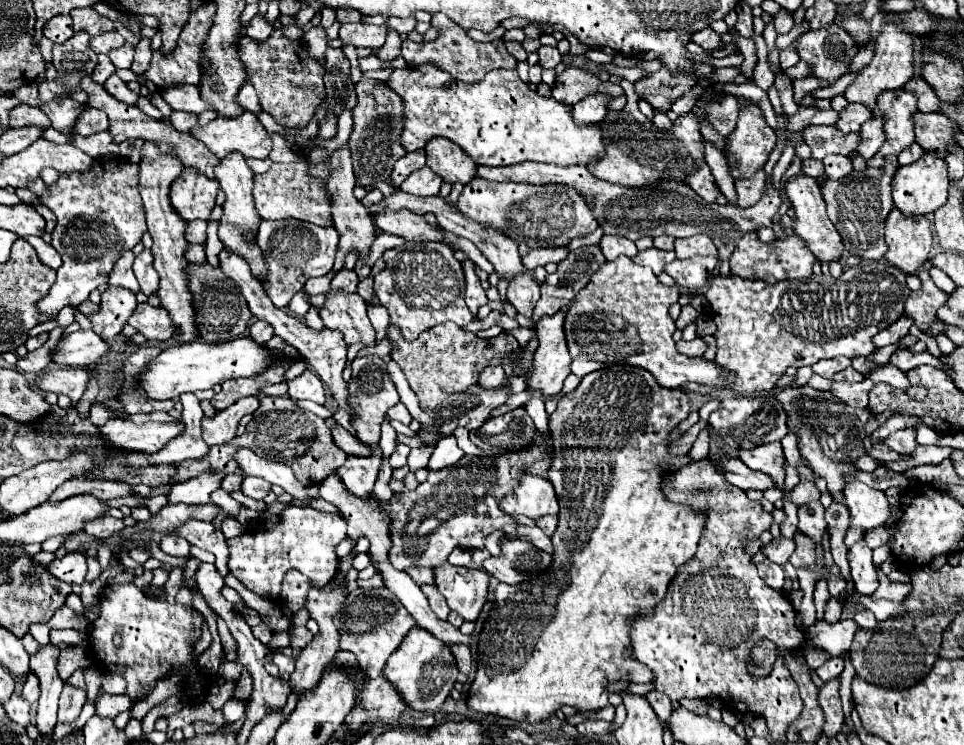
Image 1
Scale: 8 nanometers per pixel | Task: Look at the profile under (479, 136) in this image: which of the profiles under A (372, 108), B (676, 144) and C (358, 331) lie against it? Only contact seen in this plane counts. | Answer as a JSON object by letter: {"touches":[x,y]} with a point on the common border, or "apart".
{"A":{"touches":[403,111]},"B":{"touches":[604,146]},"C":"apart"}

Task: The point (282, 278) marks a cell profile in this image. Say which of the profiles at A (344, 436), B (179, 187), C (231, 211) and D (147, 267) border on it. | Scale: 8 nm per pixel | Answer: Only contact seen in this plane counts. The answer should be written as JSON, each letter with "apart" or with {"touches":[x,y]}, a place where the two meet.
{"A":"apart","B":"apart","C":{"touches":[263,260]},"D":"apart"}

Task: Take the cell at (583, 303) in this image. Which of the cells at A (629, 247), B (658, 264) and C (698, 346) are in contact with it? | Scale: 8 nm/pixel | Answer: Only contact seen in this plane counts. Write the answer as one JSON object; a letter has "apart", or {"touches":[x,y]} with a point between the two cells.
{"A":{"touches":[619,256]},"B":{"touches":[644,266]},"C":{"touches":[683,354]}}

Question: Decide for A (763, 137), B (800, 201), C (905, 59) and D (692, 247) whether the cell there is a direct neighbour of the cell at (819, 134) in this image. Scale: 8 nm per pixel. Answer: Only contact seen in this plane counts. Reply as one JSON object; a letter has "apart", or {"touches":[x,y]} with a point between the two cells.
{"A":"apart","B":"apart","C":"apart","D":"apart"}

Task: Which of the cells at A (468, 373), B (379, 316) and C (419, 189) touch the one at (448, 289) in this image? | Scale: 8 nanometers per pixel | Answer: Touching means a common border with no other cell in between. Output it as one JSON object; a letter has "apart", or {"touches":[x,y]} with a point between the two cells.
{"A":{"touches":[423,331]},"B":{"touches":[387,310]},"C":"apart"}

